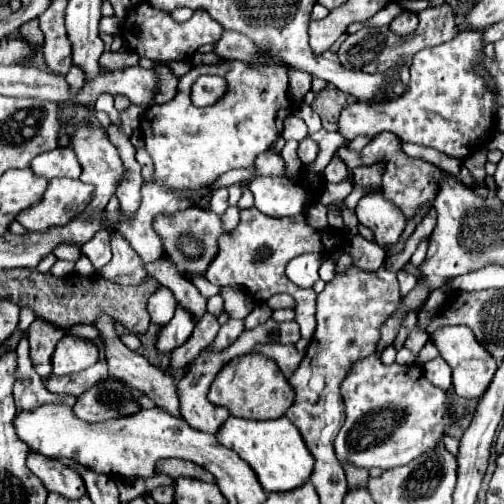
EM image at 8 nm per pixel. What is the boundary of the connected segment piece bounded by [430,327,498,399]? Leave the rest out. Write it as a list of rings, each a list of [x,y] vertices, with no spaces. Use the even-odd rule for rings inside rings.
[[[440,327],[434,335],[430,335],[430,339],[438,347],[444,361],[448,361],[448,365],[452,367],[454,393],[464,399],[480,399],[486,393],[486,389],[498,369],[492,355],[472,337],[472,331],[468,327]]]

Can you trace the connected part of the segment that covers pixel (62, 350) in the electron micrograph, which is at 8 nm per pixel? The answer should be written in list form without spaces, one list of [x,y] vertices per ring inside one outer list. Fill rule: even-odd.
[[[66,335],[52,353],[52,371],[60,375],[76,373],[98,361],[98,349],[92,341]]]

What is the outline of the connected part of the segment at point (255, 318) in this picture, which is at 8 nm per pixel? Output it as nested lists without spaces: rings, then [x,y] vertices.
[[[256,305],[252,312],[245,318],[245,330],[250,330],[264,323],[272,316],[272,309],[267,305]]]

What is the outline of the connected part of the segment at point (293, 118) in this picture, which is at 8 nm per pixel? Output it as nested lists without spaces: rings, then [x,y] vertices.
[[[292,113],[290,117],[286,117],[281,135],[285,140],[296,140],[300,142],[307,134],[308,129],[306,123],[298,115]]]

